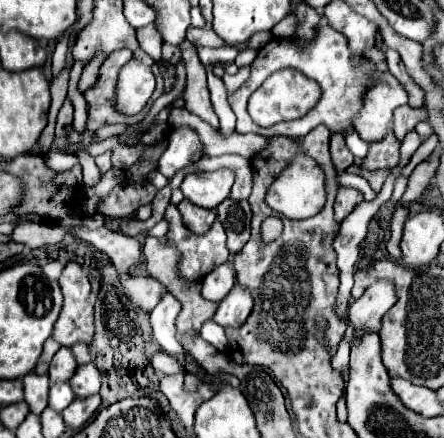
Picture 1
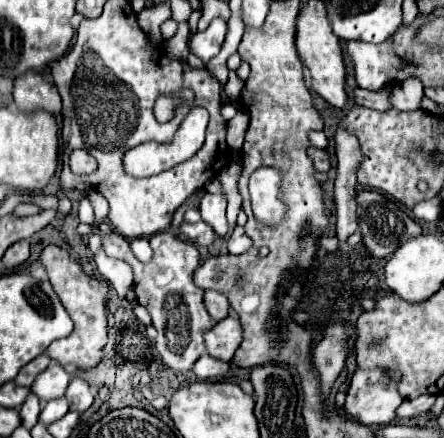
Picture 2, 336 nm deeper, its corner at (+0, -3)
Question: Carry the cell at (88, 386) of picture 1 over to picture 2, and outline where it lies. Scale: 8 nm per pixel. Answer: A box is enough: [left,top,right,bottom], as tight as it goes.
[65,378,93,412]

